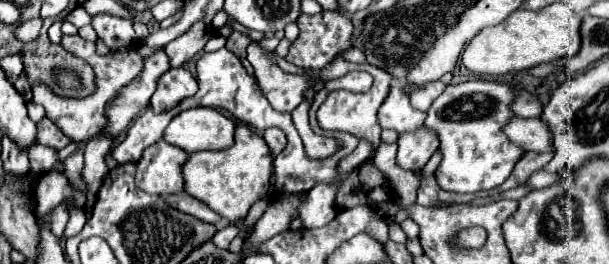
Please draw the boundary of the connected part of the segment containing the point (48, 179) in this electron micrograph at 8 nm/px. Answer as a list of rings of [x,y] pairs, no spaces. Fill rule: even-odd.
[[[60,172],[44,174],[36,182],[34,188],[36,188],[34,190],[34,196],[36,196],[34,212],[36,212],[36,216],[48,214],[54,206],[58,206],[66,198],[72,198],[78,204],[78,208],[84,208],[84,204],[86,204],[86,192],[76,190],[70,184],[70,180],[64,174],[60,174]]]

